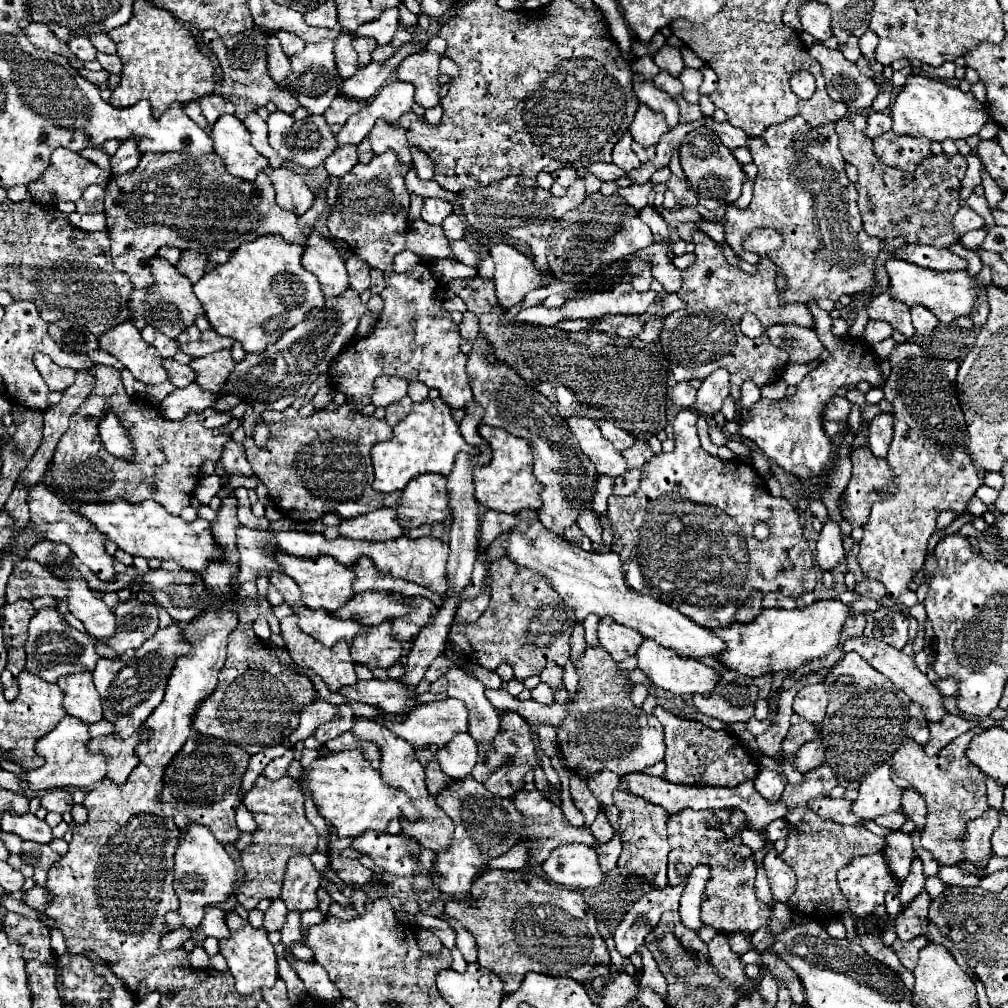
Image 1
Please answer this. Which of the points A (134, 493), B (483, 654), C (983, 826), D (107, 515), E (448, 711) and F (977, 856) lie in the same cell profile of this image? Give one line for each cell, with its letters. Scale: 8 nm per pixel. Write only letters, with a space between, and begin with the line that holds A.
A
B
C F
D
E

